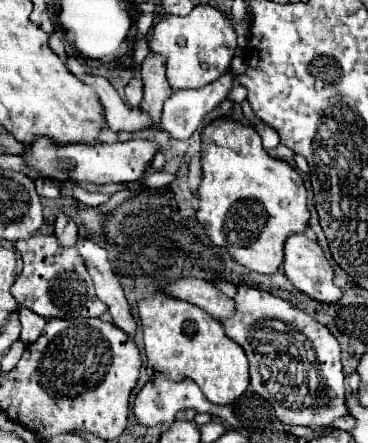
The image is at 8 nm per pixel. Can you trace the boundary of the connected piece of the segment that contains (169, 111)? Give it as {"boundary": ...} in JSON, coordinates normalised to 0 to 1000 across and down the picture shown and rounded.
{"boundary":[[[609,165],[592,183],[549,201],[473,205],[467,219],[446,228],[440,269],[429,278],[435,296],[451,296],[473,314],[516,314],[516,305],[543,287],[554,264],[614,223],[630,201],[636,169]]]}

